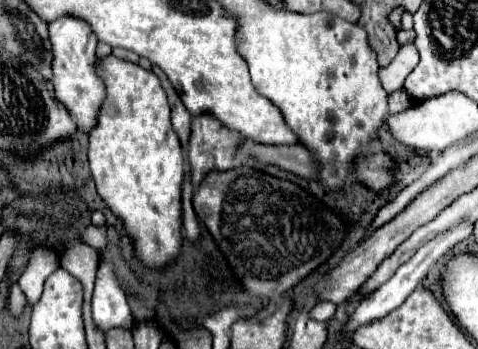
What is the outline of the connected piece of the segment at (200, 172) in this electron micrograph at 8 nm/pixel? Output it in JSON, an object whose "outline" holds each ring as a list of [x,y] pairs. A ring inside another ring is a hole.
{"outline":[[[211,115],[193,117],[187,151],[189,179],[193,189],[197,189],[199,183],[213,171],[233,169],[239,139],[239,133],[225,129]]]}

